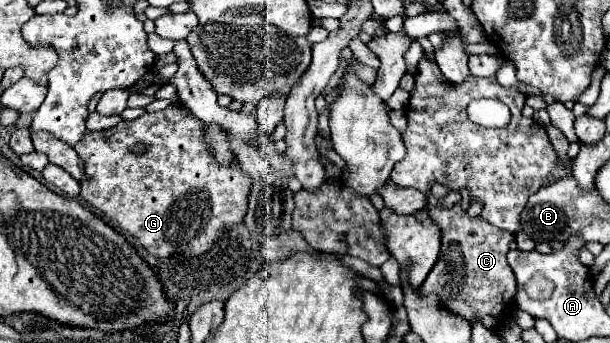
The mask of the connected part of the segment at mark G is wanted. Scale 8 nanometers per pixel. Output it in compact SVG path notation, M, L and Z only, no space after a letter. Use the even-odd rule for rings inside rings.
M169 105L163 111L143 113L139 119L123 119L105 131L85 131L75 151L85 161L87 181L81 181L81 199L103 213L107 221L117 221L121 229L137 237L139 243L157 257L169 257L175 253L203 255L211 243L225 231L225 225L237 225L247 213L247 195L251 189L249 175L233 159L229 165L221 165L215 155L209 153L205 143L205 123L199 121L187 107ZM137 141L147 143L147 153L133 155L129 151Z

